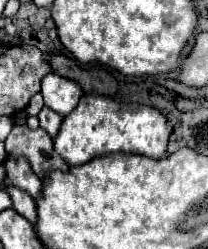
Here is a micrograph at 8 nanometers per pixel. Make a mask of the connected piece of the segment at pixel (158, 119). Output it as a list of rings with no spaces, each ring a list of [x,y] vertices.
[[[84,95],[76,109],[62,119],[62,127],[54,139],[54,149],[68,165],[84,165],[94,157],[116,151],[162,159],[166,155],[168,137],[170,129],[166,117],[158,109],[138,103],[116,103],[102,95]]]

